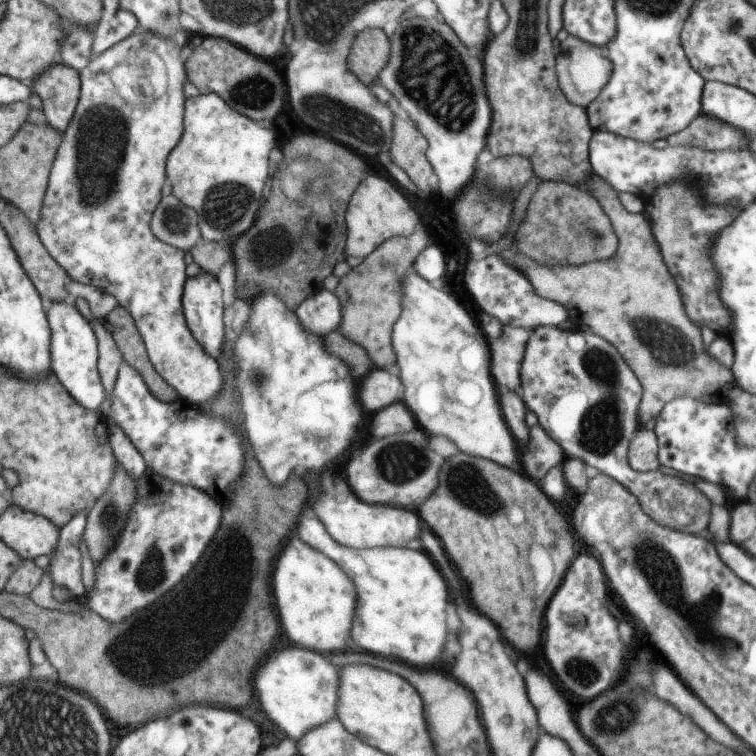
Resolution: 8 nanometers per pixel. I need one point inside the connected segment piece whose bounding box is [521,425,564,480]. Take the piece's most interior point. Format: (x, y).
(545, 453)

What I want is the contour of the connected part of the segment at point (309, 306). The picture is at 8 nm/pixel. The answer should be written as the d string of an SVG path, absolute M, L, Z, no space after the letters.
M321 289L319 292L304 298L294 309L297 324L309 334L318 337L338 328L340 304L332 293Z

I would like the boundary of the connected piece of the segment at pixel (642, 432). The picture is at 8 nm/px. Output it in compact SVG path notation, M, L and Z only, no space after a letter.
M639 427L628 446L628 465L644 475L653 474L659 464L659 442L655 430Z

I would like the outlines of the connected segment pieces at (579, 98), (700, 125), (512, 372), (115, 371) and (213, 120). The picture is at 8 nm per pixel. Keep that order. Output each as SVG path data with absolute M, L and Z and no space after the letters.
M567 35L565 40L557 44L556 60L559 91L565 100L572 105L587 109L589 103L600 94L604 84L611 78L612 63L601 54L599 47L587 44L581 39Z
M700 112L682 131L669 135L667 144L672 147L690 146L705 150L736 150L748 148L746 136L735 127Z
M502 325L500 336L489 339L489 352L492 352L491 372L501 391L507 388L519 393L520 362L524 356L528 332L527 329Z
M102 320L91 321L100 341L100 375L107 392L115 390L118 376L124 363L124 356L115 340L114 334L107 330Z
M220 95L187 98L184 135L169 155L167 175L173 182L171 194L199 214L203 240L233 240L254 223L267 180L267 154L271 148L273 134L229 108Z

